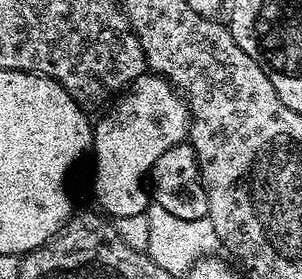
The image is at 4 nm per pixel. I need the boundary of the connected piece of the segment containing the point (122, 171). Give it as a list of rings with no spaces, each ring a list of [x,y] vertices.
[[[146,71],[138,79],[115,98],[112,110],[99,122],[95,122],[92,130],[92,144],[90,157],[96,160],[96,178],[92,181],[92,193],[109,218],[115,219],[126,215],[147,213],[150,204],[150,189],[146,182],[149,180],[154,163],[170,147],[188,136],[190,118],[188,116],[188,103],[183,96],[168,82],[168,78],[160,74]]]

